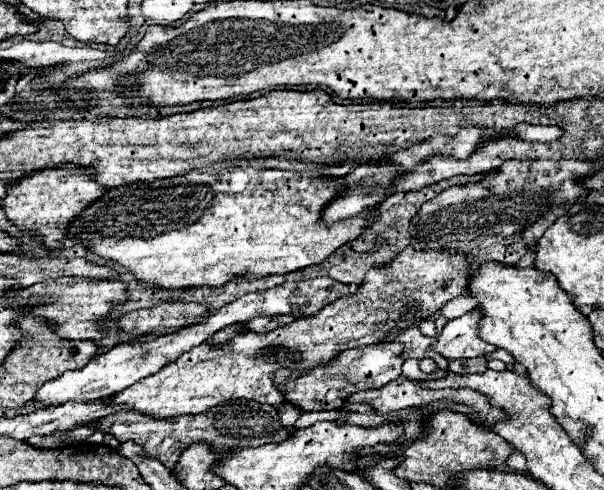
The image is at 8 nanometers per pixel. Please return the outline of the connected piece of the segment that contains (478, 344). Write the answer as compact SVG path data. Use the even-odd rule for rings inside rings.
M476 310L460 318L448 320L440 336L436 338L436 344L432 346L434 352L438 352L448 360L476 358L494 352L496 348L478 336L478 320L480 320L480 312Z

